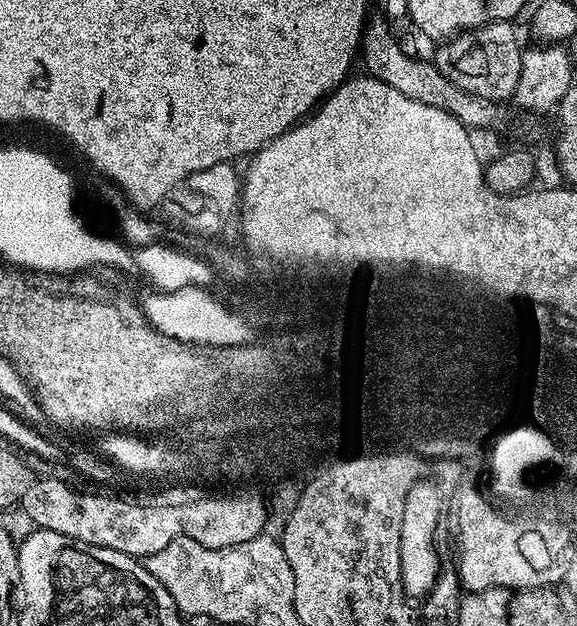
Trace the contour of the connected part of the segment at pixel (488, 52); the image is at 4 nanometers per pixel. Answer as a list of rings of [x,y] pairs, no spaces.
[[[507,21],[486,23],[483,27],[472,27],[469,31],[451,36],[436,46],[433,56],[435,67],[441,69],[453,85],[465,89],[465,93],[496,101],[510,100],[521,81],[521,57],[524,52],[524,48],[519,47],[519,35],[511,26]]]

